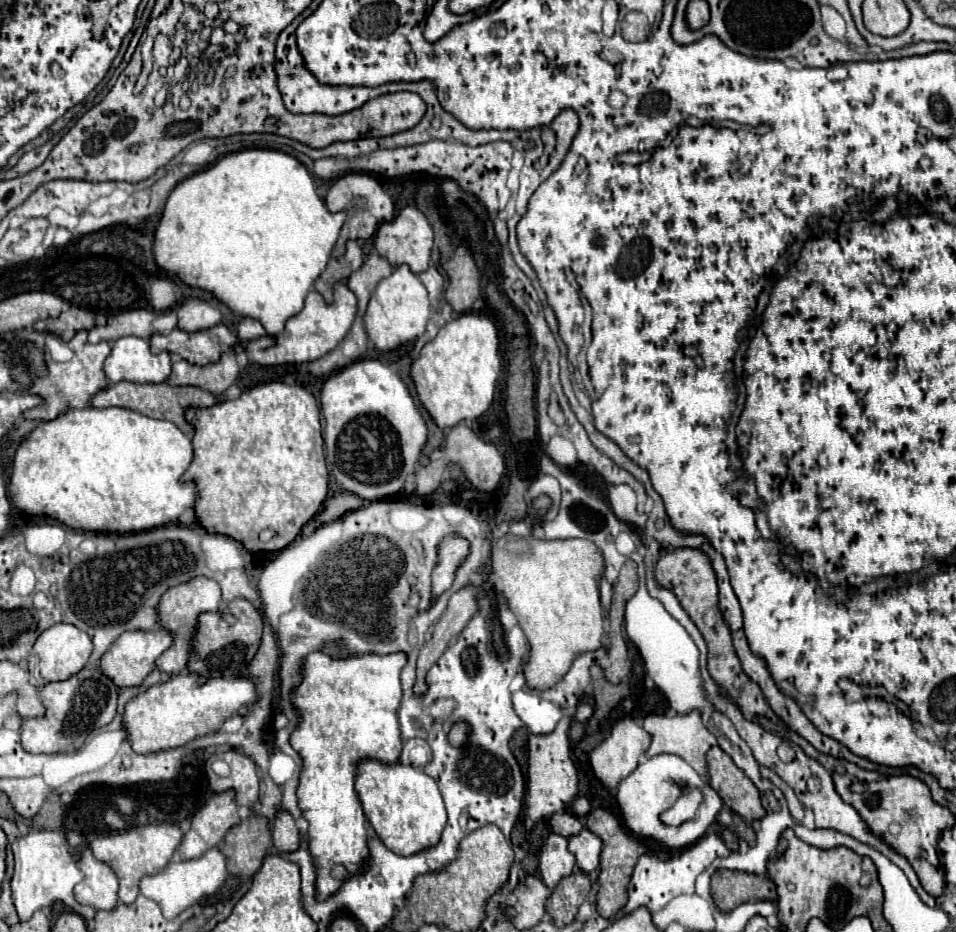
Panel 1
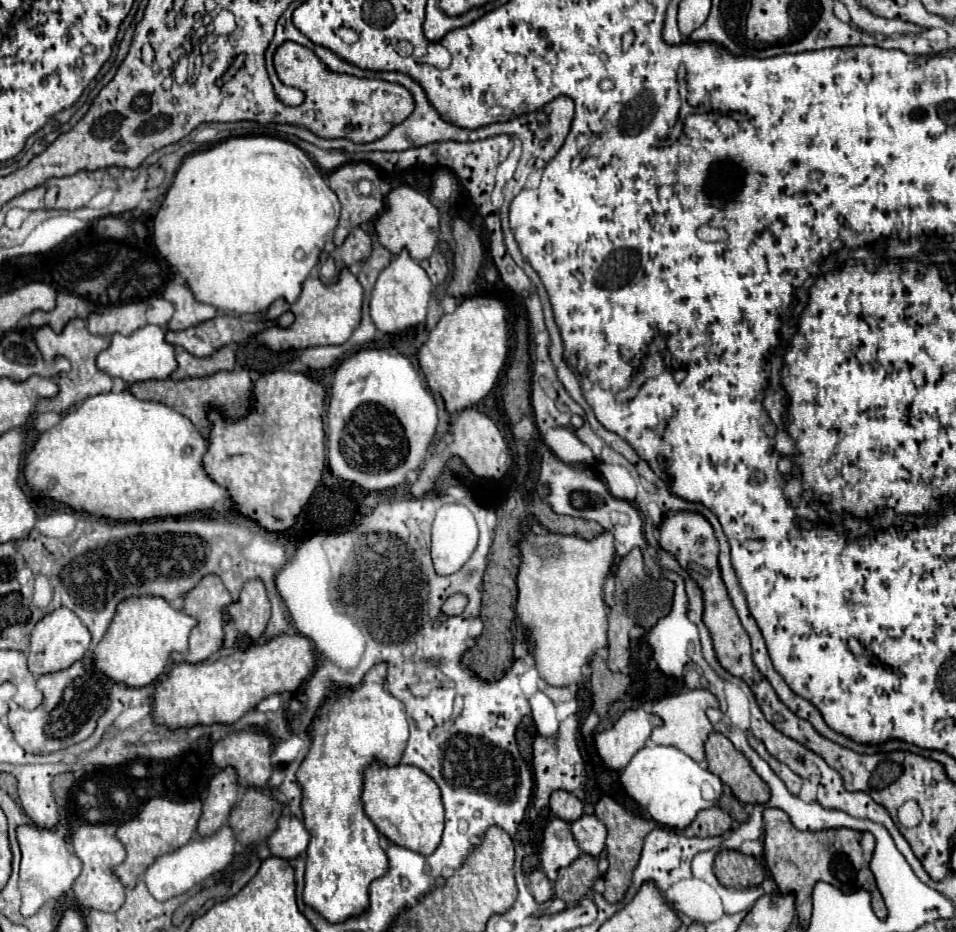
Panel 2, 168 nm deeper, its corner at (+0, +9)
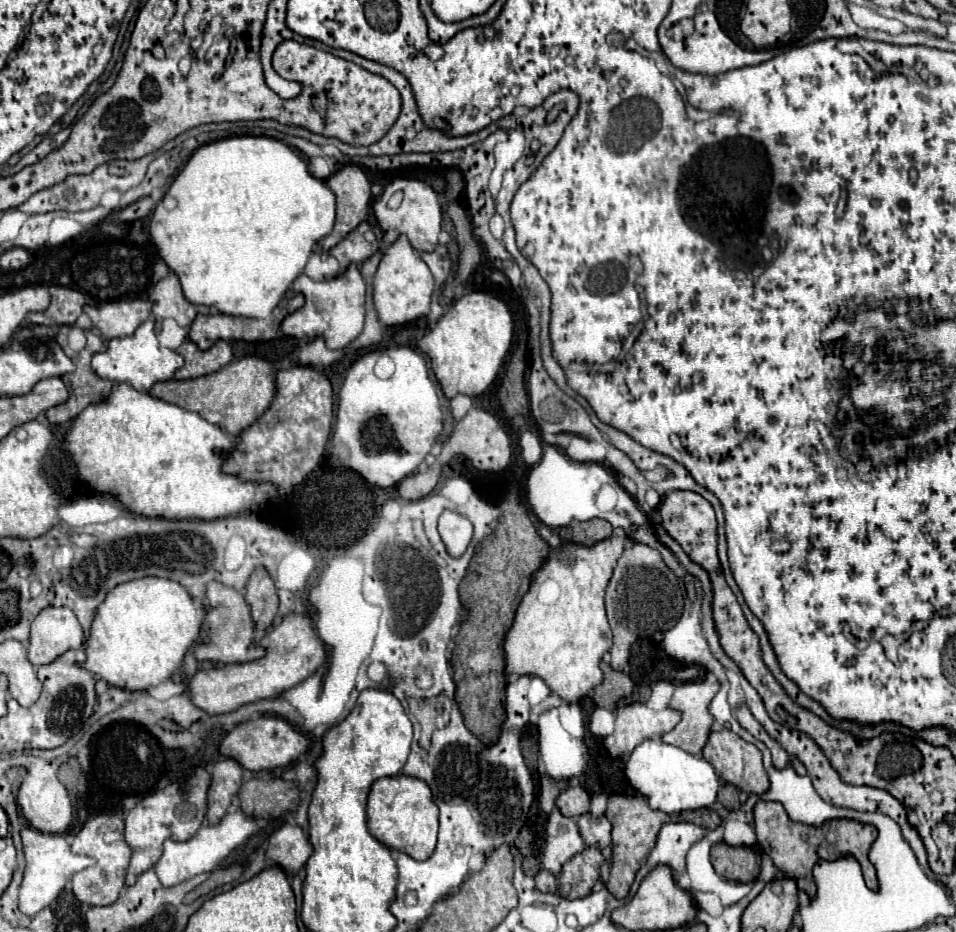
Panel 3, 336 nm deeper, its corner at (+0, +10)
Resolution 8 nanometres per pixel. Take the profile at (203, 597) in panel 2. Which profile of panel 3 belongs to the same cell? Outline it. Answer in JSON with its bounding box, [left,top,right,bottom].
[194,582,266,662]

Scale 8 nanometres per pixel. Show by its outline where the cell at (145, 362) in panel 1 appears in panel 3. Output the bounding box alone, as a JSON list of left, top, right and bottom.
[92,320,184,392]

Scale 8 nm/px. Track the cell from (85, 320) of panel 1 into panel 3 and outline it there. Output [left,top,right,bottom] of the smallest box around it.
[28,286,84,326]

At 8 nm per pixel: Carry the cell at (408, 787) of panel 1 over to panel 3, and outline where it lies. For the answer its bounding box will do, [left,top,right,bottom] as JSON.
[368,776,438,860]

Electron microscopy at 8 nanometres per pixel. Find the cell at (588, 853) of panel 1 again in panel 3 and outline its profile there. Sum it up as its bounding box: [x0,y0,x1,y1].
[578,814,610,848]

